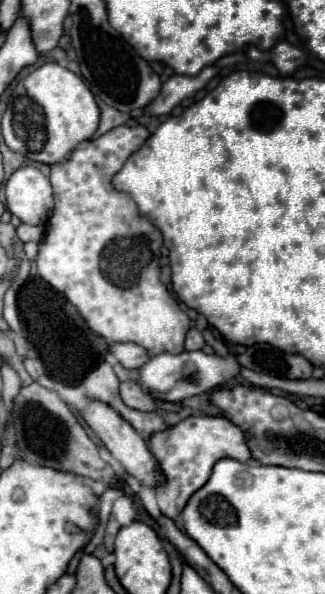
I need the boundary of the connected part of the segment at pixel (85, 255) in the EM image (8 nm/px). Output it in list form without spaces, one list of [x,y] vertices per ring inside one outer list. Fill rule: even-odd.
[[[141,125],[115,127],[109,133],[91,139],[89,147],[69,153],[65,163],[51,167],[55,213],[47,223],[45,239],[39,243],[37,267],[39,275],[61,291],[77,307],[87,325],[109,343],[139,343],[149,351],[149,355],[181,353],[189,329],[189,317],[159,279],[163,245],[161,231],[137,211],[135,201],[127,193],[115,191],[111,183],[127,157],[141,149],[147,137],[149,133]],[[111,239],[115,239],[115,265],[119,265],[123,253],[135,257],[135,277],[131,277],[127,285],[115,285],[119,291],[113,291],[111,281],[107,281],[99,271],[101,251]],[[147,319],[161,319],[161,323],[151,323]]]

